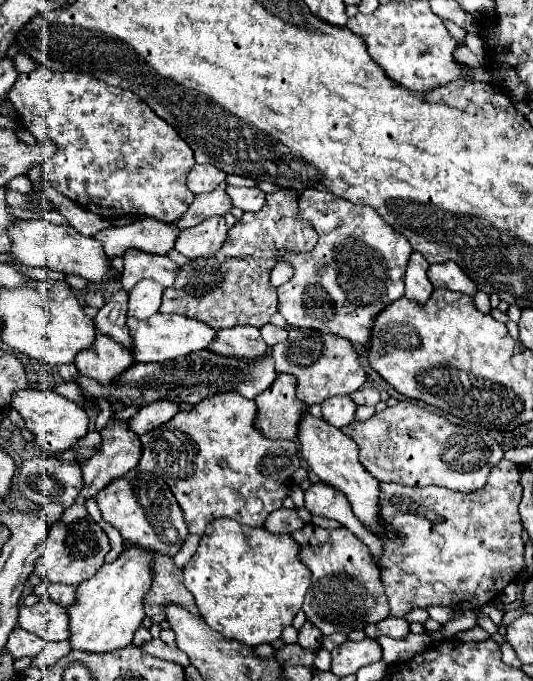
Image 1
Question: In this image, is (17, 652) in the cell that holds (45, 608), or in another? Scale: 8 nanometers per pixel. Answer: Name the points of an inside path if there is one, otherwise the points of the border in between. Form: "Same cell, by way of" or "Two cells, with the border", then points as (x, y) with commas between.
Two cells, with the border (18, 626), (20, 626), (22, 629), (25, 629), (27, 632), (31, 631), (33, 634), (40, 635), (40, 637), (47, 642)

